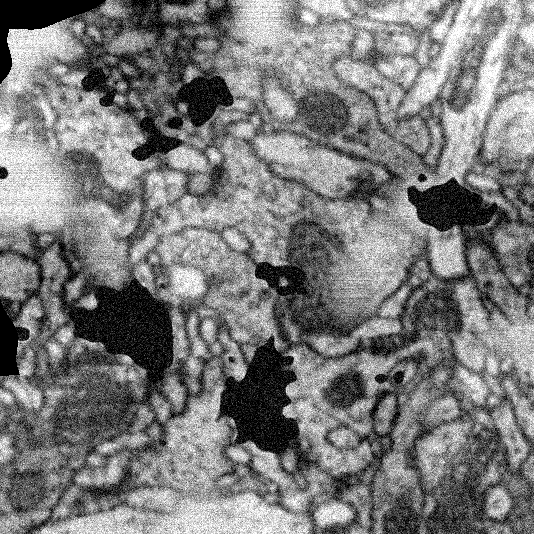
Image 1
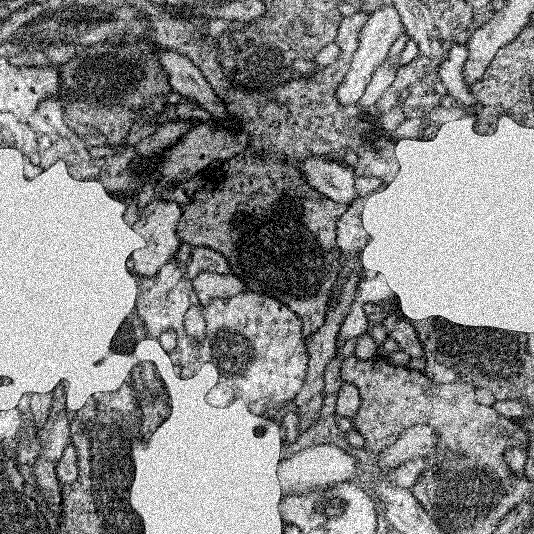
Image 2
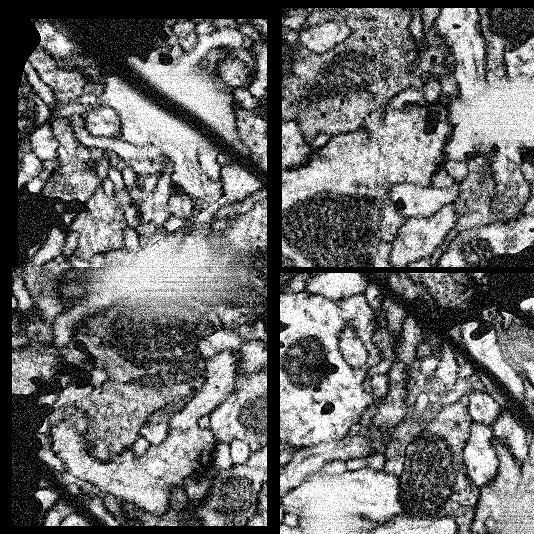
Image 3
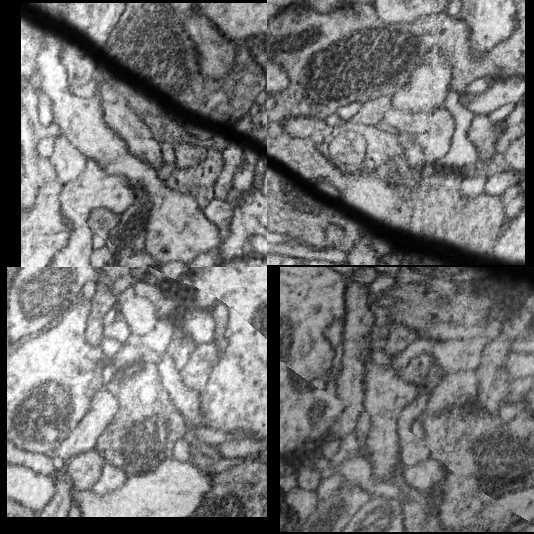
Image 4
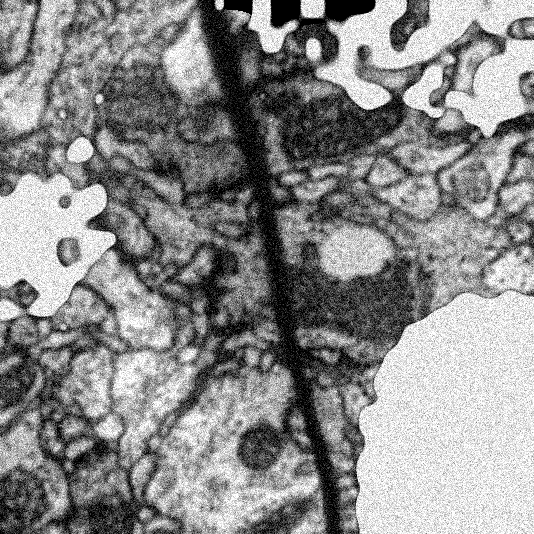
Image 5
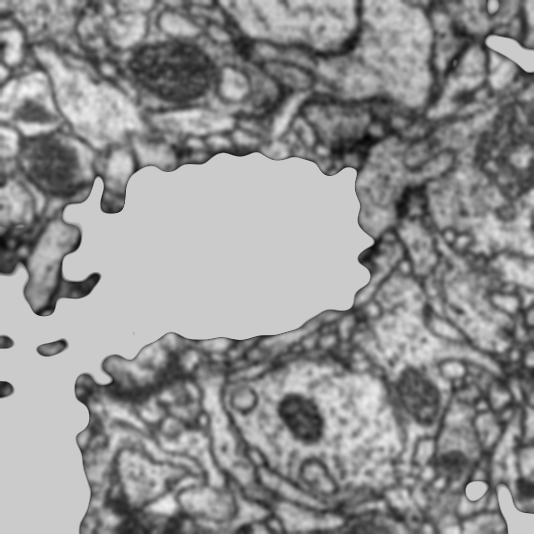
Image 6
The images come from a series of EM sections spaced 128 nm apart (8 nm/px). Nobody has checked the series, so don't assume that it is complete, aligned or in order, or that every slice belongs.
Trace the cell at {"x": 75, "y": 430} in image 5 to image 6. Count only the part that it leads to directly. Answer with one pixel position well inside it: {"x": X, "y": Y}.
{"x": 498, "y": 396}

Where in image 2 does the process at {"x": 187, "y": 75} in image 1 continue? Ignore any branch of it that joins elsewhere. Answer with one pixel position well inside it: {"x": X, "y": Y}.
{"x": 383, "y": 27}

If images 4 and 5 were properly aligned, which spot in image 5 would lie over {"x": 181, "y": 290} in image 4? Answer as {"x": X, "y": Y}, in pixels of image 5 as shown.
{"x": 146, "y": 382}

